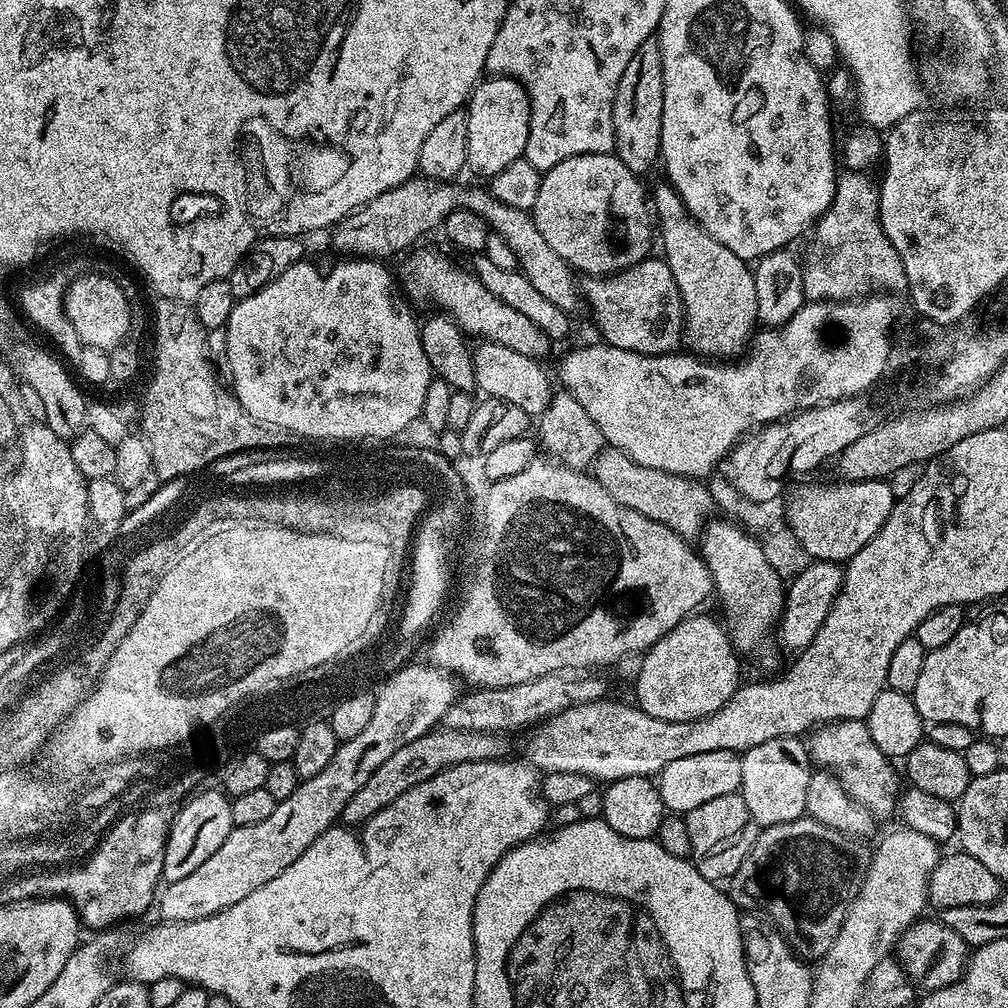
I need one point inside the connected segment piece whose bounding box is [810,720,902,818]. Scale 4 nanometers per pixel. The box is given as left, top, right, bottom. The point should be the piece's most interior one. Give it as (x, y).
(845, 749)

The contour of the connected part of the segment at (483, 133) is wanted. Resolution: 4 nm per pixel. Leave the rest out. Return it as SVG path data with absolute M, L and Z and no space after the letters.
M493 76L481 79L476 89L468 97L466 105L468 114L468 163L480 176L491 178L497 176L510 162L521 159L526 150L526 142L532 133L532 100L528 92L514 78L509 76Z

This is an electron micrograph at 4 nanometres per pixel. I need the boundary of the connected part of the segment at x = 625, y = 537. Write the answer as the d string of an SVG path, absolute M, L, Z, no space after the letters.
M537 458L530 466L526 466L526 470L522 470L522 474L514 474L514 478L491 481L487 486L489 488L477 502L476 509L475 504L471 509L470 527L466 532L468 541L465 542L464 553L460 556L461 566L468 568L468 577L464 580L464 597L461 598L456 613L444 625L439 625L440 633L436 632L430 640L431 663L461 681L464 679L468 686L518 686L518 682L530 682L551 672L565 672L567 668L592 670L600 666L596 664L612 664L615 660L622 659L627 652L643 653L667 632L674 630L674 626L681 624L687 616L693 615L699 609L696 607L708 595L713 595L710 570L704 564L699 551L693 545L691 548L688 545L691 543L685 537L674 534L674 530L646 518L646 514L638 514L638 510L630 510L614 502L614 498L610 498L610 494L606 494L606 490L602 490L600 483L587 471L567 468L566 465L555 463L548 458Z

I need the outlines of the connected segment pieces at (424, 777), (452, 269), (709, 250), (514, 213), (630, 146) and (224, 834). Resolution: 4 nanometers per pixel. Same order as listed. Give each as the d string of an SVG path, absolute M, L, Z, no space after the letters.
M435 728L427 732L422 738L416 738L402 746L397 753L386 758L385 762L374 772L370 781L344 807L343 821L353 823L352 820L362 811L361 817L368 819L394 802L407 790L426 782L434 774L444 769L453 768L465 762L505 759L511 752L511 737L505 733L490 733L482 731L454 730L453 728Z
M421 247L421 252L413 251L403 257L404 265L398 268L398 280L404 283L404 292L416 304L437 304L441 313L451 316L461 332L469 337L480 336L481 341L498 346L510 346L510 350L518 350L518 354L526 354L526 358L534 358L541 362L554 348L554 342L530 318L518 314L514 306L506 306L506 302L497 300L486 286L477 278L475 271L459 268L448 256L435 252L432 248Z
M661 182L650 192L650 208L658 225L658 244L664 247L662 258L678 282L678 294L682 294L684 307L684 340L691 351L701 358L739 358L751 345L752 337L758 328L758 294L754 290L753 269L749 261L738 258L734 250L726 250L718 238L706 234L704 227L686 210L680 195L672 185Z
M417 174L411 180L386 190L386 194L378 194L378 198L338 221L331 233L331 247L348 258L399 257L413 246L419 245L419 240L427 232L432 232L435 228L437 231L443 225L446 214L462 205L466 210L474 210L474 214L487 222L491 231L497 232L510 245L510 250L514 250L519 272L530 278L532 285L544 297L554 302L558 310L575 313L575 308L582 304L582 288L578 280L576 284L577 273L565 260L558 258L558 254L546 243L546 238L542 238L538 226L534 226L531 211L518 210L518 206L506 206L506 202L498 202L498 198L494 198L487 187L468 188L463 196L456 186L446 180L430 180L423 174Z
M653 38L642 42L638 50L634 50L634 58L630 58L622 73L622 82L618 82L618 94L614 94L614 138L616 147L614 154L631 172L645 174L652 167L657 167L660 160L660 143L662 142L662 102L664 101L664 79L662 78L662 50L659 39Z
M220 790L202 791L197 791L183 805L185 808L180 813L175 813L172 829L168 832L168 845L164 855L165 881L186 878L186 874L198 870L198 866L202 866L202 862L206 862L206 858L210 858L210 854L214 854L214 850L218 850L218 846L222 846L222 842L226 842L226 838L232 833L234 825L231 799Z

